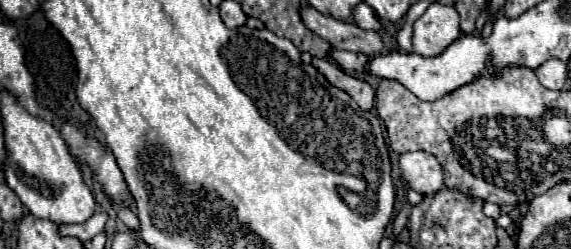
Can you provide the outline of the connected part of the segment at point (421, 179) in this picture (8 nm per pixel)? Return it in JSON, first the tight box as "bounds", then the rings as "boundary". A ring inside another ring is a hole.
{"bounds":[399,152,443,194],"boundary":[[[405,152],[399,158],[399,168],[407,184],[419,194],[435,194],[443,186],[443,168],[429,152]]]}

